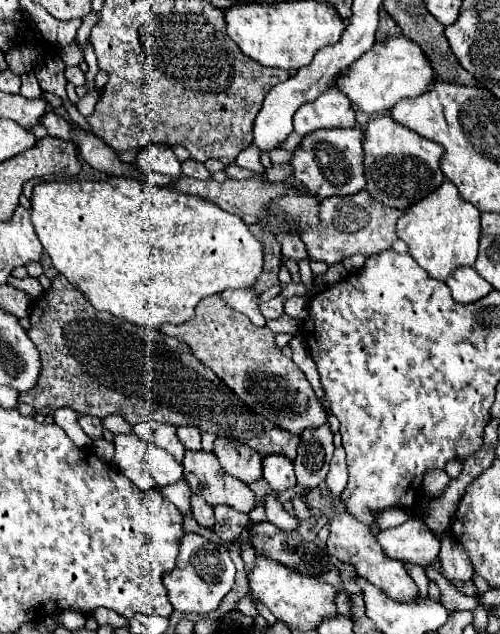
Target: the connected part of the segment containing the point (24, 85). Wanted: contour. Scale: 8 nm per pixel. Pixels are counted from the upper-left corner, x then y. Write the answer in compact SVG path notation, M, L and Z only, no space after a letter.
M33 72L21 74L21 94L25 98L43 98L43 90L39 88L39 82Z

